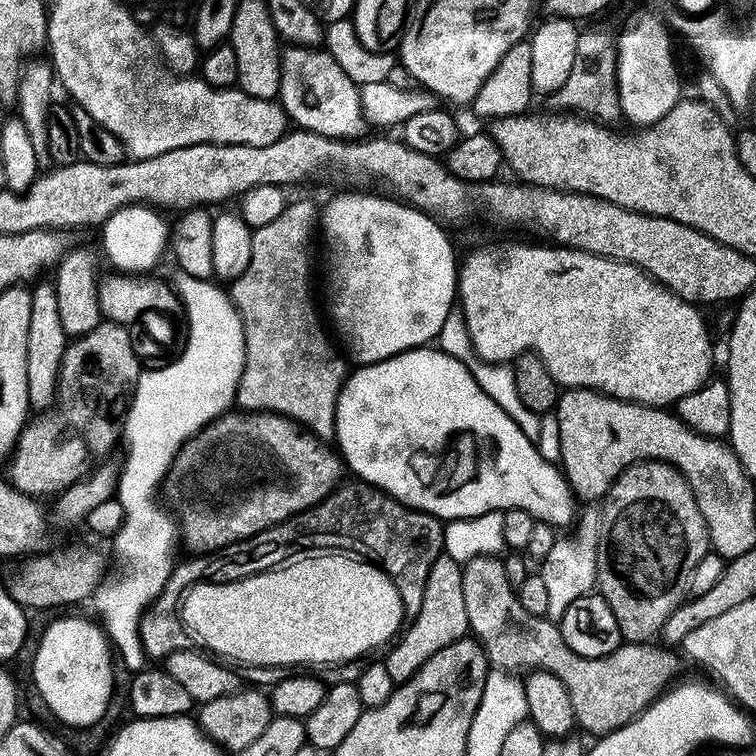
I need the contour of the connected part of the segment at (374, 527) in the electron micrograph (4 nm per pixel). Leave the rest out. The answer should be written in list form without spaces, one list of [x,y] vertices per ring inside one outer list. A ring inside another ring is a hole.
[[[341,483],[325,500],[283,520],[281,524],[235,540],[219,554],[208,554],[207,583],[224,584],[228,580],[239,580],[249,569],[261,567],[260,556],[266,555],[268,548],[284,548],[309,536],[312,540],[325,540],[332,547],[329,549],[355,554],[382,569],[394,582],[398,598],[402,598],[405,617],[409,621],[418,618],[422,598],[426,598],[426,578],[430,578],[430,568],[444,552],[445,525],[440,517],[407,508],[401,500],[395,500],[372,484],[352,483],[356,484]]]

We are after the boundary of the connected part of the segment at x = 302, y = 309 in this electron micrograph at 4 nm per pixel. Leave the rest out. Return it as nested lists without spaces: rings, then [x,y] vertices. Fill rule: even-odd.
[[[295,199],[282,210],[282,214],[278,214],[278,218],[274,218],[274,222],[266,222],[266,226],[253,231],[250,264],[246,270],[242,271],[241,276],[237,280],[231,281],[230,284],[231,301],[240,312],[245,334],[245,366],[242,370],[240,384],[236,388],[235,403],[245,412],[276,412],[280,416],[286,416],[288,419],[296,421],[301,428],[311,432],[312,435],[319,436],[321,440],[328,442],[333,439],[336,431],[336,403],[346,379],[346,371],[344,372],[344,360],[336,353],[336,348],[332,345],[332,340],[328,337],[328,332],[324,329],[319,314],[316,313],[316,304],[312,301],[312,235],[315,232],[317,235],[318,208],[315,208],[308,200]]]

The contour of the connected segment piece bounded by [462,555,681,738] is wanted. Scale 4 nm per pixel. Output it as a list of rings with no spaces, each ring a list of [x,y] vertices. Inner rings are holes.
[[[480,555],[463,565],[462,598],[466,598],[466,618],[475,643],[483,646],[492,668],[504,668],[508,674],[524,674],[529,670],[554,674],[554,678],[558,678],[558,682],[562,682],[562,686],[566,686],[570,694],[577,725],[581,729],[584,727],[592,738],[609,736],[614,730],[629,724],[677,679],[675,676],[680,672],[681,657],[676,657],[676,652],[671,647],[661,646],[656,642],[624,642],[602,658],[586,658],[574,654],[574,650],[566,646],[559,627],[553,621],[522,610],[522,602],[516,597],[516,588],[508,581],[508,572],[504,569],[503,562],[498,559],[500,558],[495,555]]]

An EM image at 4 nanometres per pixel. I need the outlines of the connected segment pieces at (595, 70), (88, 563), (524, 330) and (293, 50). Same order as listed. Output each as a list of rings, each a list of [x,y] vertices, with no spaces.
[[[600,28],[581,31],[578,38],[578,54],[574,58],[574,70],[566,78],[562,90],[553,92],[551,107],[568,114],[583,114],[600,122],[616,122],[621,119],[620,91],[616,89],[616,40]]]
[[[70,548],[53,556],[40,556],[28,568],[6,580],[7,592],[25,610],[32,608],[60,608],[63,604],[80,604],[89,599],[106,579],[108,560],[96,548]]]
[[[492,244],[489,248],[480,248],[468,257],[463,257],[458,268],[458,308],[466,322],[470,342],[481,360],[490,364],[505,364],[515,361],[524,352],[535,352],[538,358],[550,370],[557,384],[565,389],[592,388],[616,400],[631,400],[633,404],[647,404],[650,408],[675,406],[686,394],[700,391],[703,384],[713,379],[712,372],[712,336],[708,333],[708,324],[699,307],[683,300],[677,292],[672,292],[664,285],[658,284],[653,276],[642,271],[638,266],[615,260],[609,256],[599,256],[593,252],[583,252],[581,248],[547,246],[535,248],[532,244]]]
[[[288,46],[283,49],[280,58],[280,94],[278,103],[297,129],[306,132],[317,132],[323,136],[331,136],[333,140],[360,138],[370,128],[368,121],[364,119],[358,85],[347,76],[346,71],[342,70],[342,67],[327,50],[321,50],[320,48]]]

